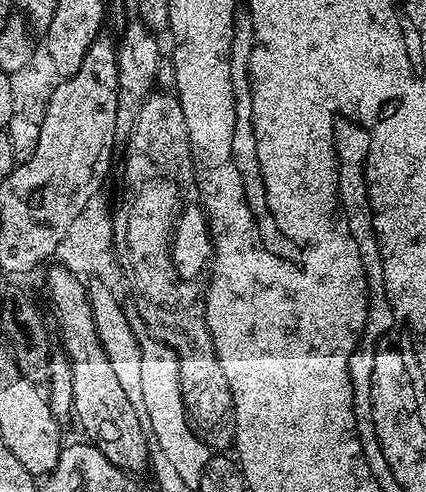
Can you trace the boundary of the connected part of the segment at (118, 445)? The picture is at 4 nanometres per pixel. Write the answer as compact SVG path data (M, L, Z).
M53 266L46 271L46 295L50 298L50 307L54 310L55 321L58 322L58 331L62 334L66 355L71 359L68 378L72 381L72 393L68 399L69 402L74 402L74 415L86 434L83 436L120 470L131 473L142 473L138 472L142 470L145 472L150 457L148 441L140 427L136 410L128 401L128 396L102 348L100 337L97 336L87 287L68 268Z

